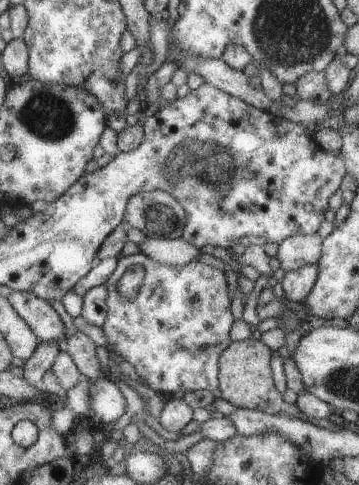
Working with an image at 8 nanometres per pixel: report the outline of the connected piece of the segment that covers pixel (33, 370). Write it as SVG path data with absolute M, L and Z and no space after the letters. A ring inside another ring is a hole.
M51 340L51 342L39 341L37 348L35 348L35 352L24 361L24 366L22 367L23 380L25 380L27 384L31 384L33 390L37 388L37 390L41 392L45 391L41 376L45 374L45 370L51 367L53 360L55 360L55 356L57 356L57 352L61 349L62 347L58 347L55 340Z

